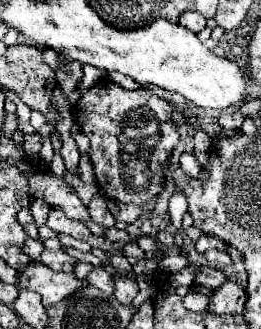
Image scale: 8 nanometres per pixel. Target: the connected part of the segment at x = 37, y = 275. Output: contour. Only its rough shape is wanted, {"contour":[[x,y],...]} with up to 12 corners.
{"contour":[[41,263],[19,273],[17,287],[37,291],[51,307],[83,281]]}

